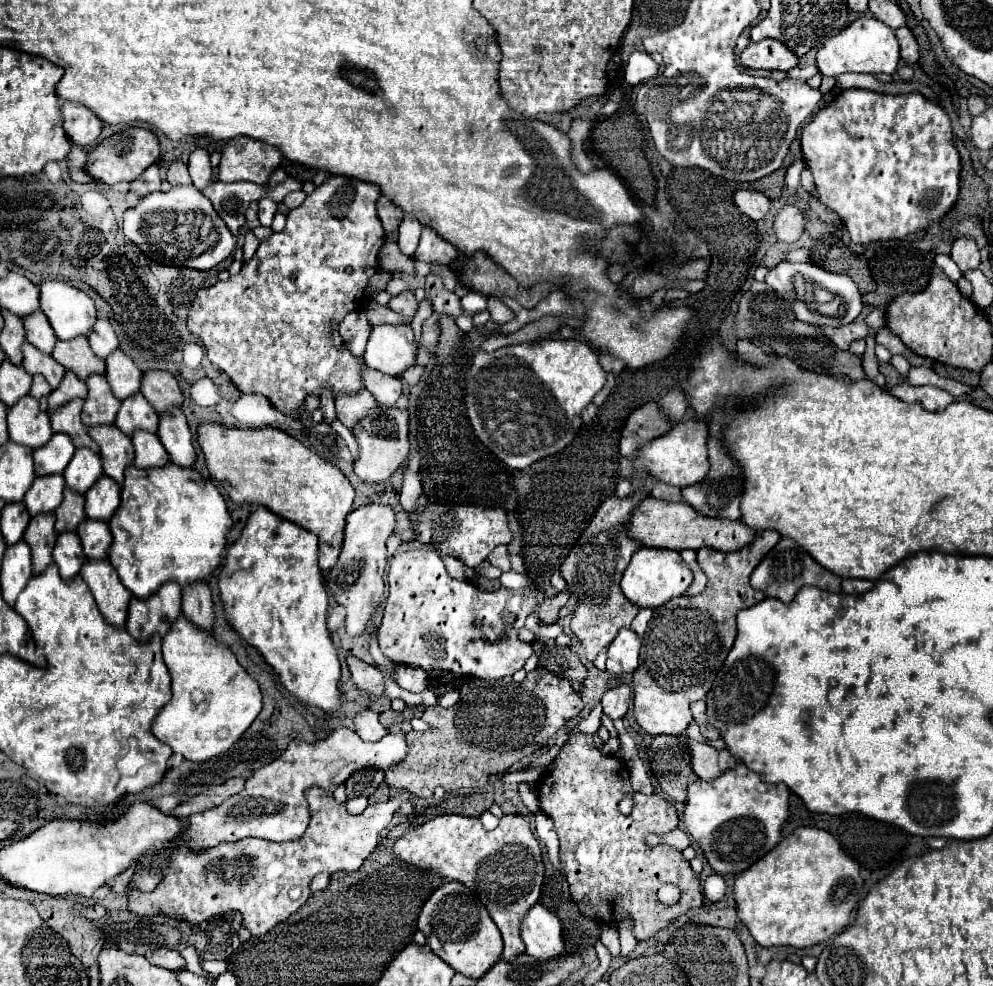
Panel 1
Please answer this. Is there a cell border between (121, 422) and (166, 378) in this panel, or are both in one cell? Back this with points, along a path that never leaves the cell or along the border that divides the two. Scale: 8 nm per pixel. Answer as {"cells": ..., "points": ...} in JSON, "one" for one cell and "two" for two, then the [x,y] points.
{"cells":"two","points":[[140,391],[151,404],[151,407],[159,413]]}

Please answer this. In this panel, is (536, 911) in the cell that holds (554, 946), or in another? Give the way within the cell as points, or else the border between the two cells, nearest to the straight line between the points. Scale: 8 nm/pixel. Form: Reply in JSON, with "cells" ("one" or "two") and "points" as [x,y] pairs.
{"cells":"one","points":[[551,929]]}

